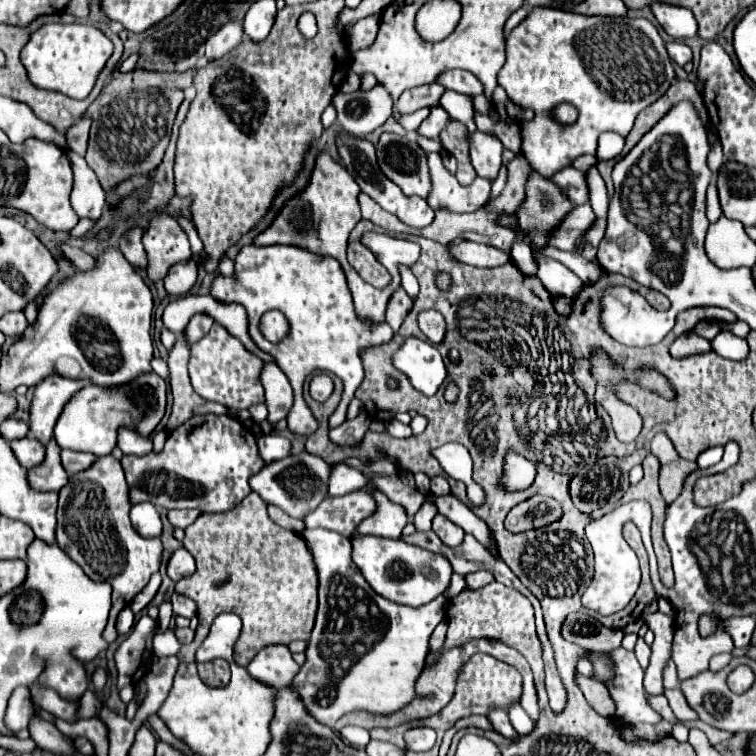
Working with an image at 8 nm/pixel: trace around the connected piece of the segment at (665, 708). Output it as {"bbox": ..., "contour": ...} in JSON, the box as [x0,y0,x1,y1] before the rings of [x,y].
{"bbox":[646,693,674,719],"contour":[[[646,693],[646,698],[650,706],[657,711],[664,719],[667,719],[667,716],[674,716],[668,700],[664,695],[652,696]]]}

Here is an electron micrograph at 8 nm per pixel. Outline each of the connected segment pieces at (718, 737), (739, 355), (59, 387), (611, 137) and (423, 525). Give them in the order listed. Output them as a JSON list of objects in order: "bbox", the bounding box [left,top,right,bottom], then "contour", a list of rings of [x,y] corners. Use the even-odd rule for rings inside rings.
[{"bbox":[697,722,733,745],"contour":[[[697,722],[697,728],[701,728],[701,730],[707,734],[707,738],[709,738],[709,742],[711,742],[712,745],[717,745],[719,742],[723,742],[723,740],[733,738],[732,733],[711,728],[711,726],[705,726],[703,722]]]},{"bbox":[713,330,749,360],"contour":[[[721,330],[715,338],[713,338],[713,350],[729,360],[743,360],[749,354],[749,346],[745,338],[735,336],[729,330]]]},{"bbox":[31,376,89,444],"contour":[[[47,376],[45,380],[41,380],[41,384],[37,384],[35,398],[31,404],[31,434],[43,444],[47,444],[53,436],[53,428],[63,406],[77,390],[87,384],[89,380],[65,380],[63,376]]]},{"bbox":[597,134,625,160],"contour":[[[601,134],[599,136],[599,148],[597,148],[597,158],[599,160],[607,160],[607,158],[615,158],[621,154],[625,146],[625,138],[617,136],[617,134]]]},{"bbox":[413,502,437,532],"contour":[[[425,502],[425,504],[419,508],[419,512],[415,514],[415,518],[413,518],[415,528],[417,528],[419,532],[431,530],[431,520],[433,520],[435,514],[437,514],[437,508],[435,508],[431,502]]]}]

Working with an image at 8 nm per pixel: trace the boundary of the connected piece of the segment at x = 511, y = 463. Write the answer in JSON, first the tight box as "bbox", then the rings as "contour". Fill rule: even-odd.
{"bbox":[501,450,537,492],"contour":[[[509,450],[503,460],[505,460],[505,465],[501,488],[508,492],[523,491],[533,484],[535,474],[537,474],[535,462],[527,460],[525,456],[521,456],[515,450]]]}

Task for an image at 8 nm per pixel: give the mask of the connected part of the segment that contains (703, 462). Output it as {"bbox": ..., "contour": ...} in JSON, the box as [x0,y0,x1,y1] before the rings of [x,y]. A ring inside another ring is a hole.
{"bbox":[697,446,723,470],"contour":[[[721,446],[707,448],[707,452],[703,452],[703,454],[699,456],[697,464],[699,464],[699,468],[701,468],[701,470],[711,468],[711,466],[715,466],[715,464],[721,460],[721,456],[723,456],[723,448],[721,448]]]}

